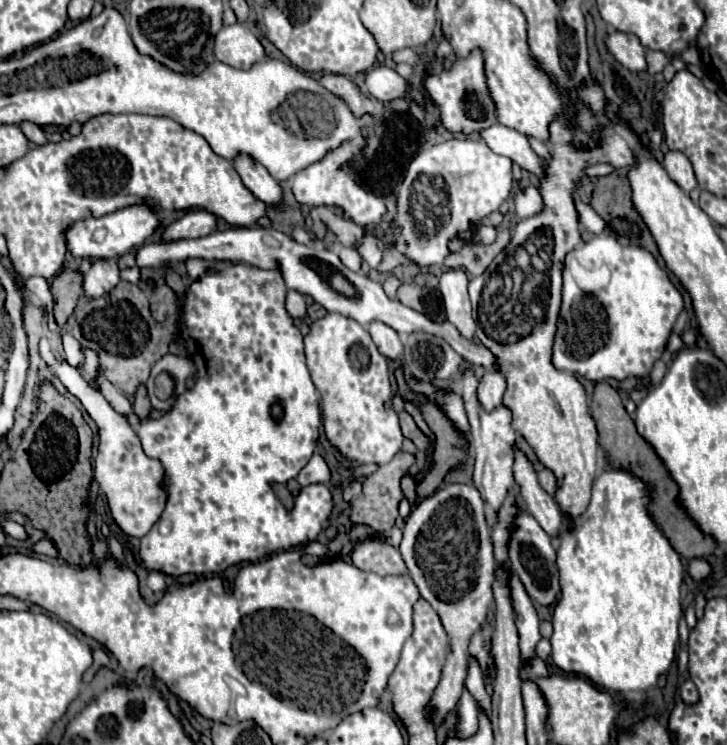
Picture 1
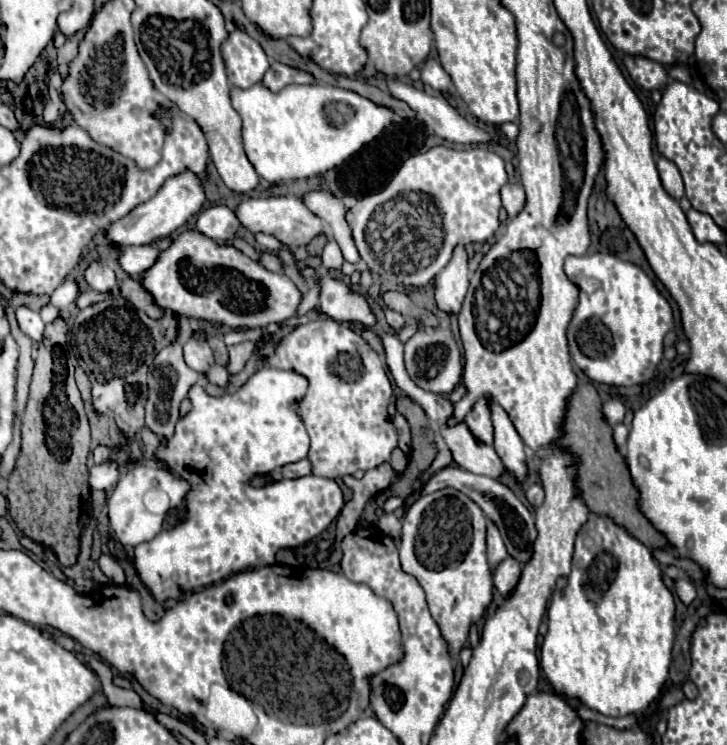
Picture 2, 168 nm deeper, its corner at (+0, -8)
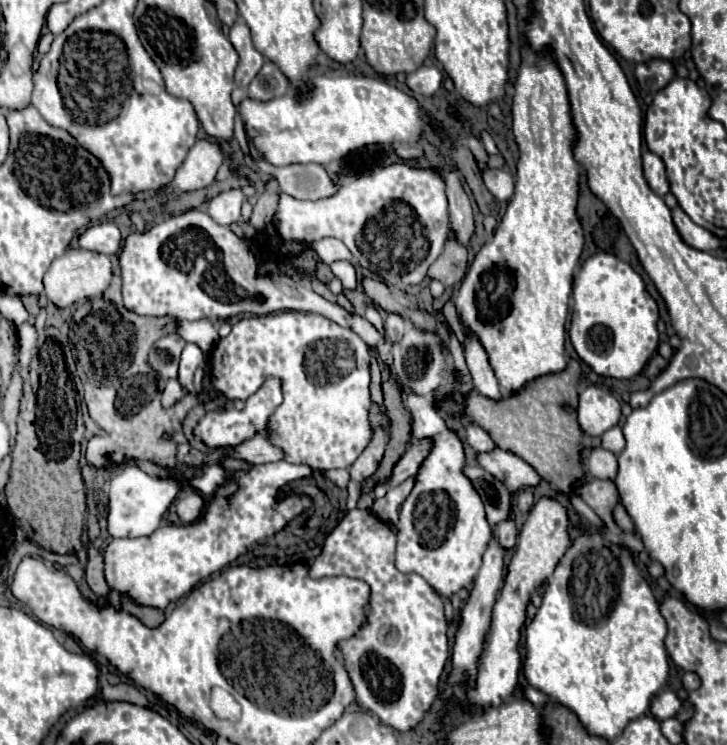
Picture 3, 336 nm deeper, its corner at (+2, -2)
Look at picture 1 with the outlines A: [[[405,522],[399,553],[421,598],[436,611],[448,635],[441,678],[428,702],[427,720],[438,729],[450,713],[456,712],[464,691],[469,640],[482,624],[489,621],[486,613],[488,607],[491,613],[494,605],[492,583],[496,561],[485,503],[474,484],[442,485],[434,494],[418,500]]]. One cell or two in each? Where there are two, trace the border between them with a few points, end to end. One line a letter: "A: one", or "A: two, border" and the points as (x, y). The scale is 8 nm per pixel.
A: one

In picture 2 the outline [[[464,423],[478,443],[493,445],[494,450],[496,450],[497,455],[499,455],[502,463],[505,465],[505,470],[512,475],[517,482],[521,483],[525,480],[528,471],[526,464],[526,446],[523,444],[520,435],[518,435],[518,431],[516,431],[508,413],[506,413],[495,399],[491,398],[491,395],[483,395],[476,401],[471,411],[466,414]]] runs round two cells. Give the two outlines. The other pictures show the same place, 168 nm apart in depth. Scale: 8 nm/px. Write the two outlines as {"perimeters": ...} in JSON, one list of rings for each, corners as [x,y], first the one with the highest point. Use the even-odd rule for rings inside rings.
{"perimeters":[[[[491,395],[481,396],[466,414],[464,423],[478,443],[493,445],[494,426],[488,408],[488,399],[491,399]]],[[[488,399],[488,408],[494,426],[494,450],[502,459],[505,470],[521,483],[525,480],[528,471],[526,446],[510,420],[510,416],[495,399]]]]}

